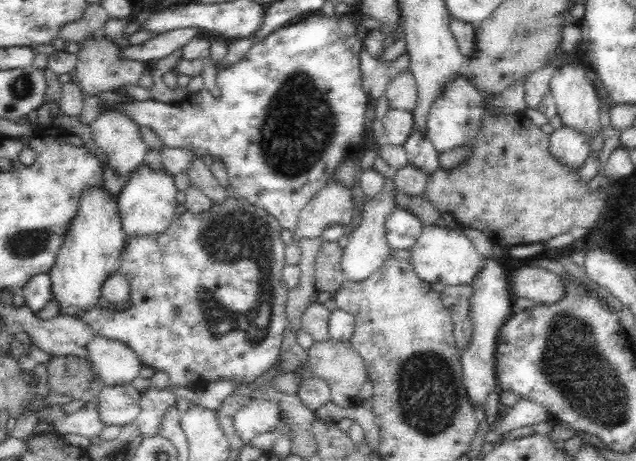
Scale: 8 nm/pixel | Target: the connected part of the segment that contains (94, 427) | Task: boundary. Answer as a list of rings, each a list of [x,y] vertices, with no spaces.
[[[89,401],[86,407],[68,416],[66,420],[54,426],[56,433],[62,435],[74,433],[88,439],[96,439],[105,429],[104,423],[100,420],[100,414],[94,410]]]

